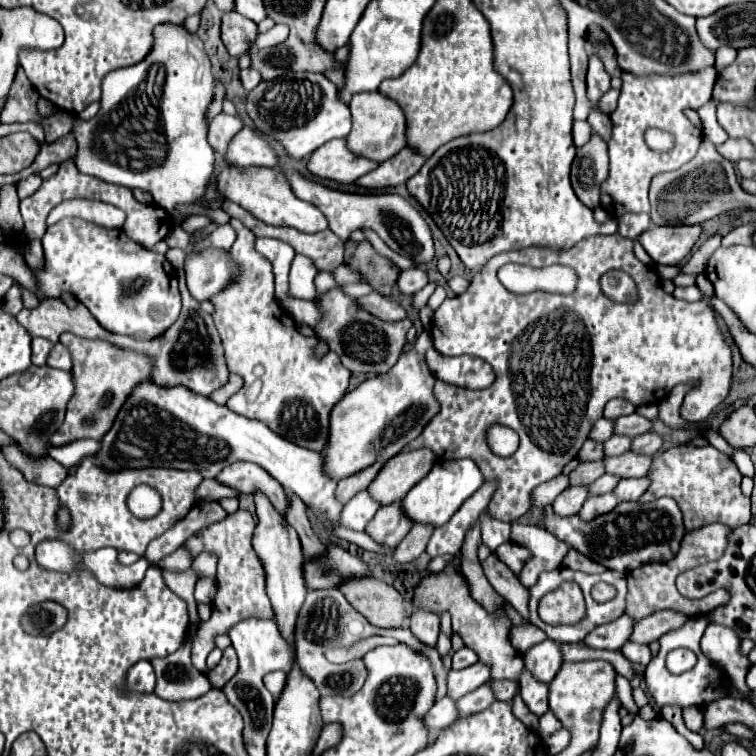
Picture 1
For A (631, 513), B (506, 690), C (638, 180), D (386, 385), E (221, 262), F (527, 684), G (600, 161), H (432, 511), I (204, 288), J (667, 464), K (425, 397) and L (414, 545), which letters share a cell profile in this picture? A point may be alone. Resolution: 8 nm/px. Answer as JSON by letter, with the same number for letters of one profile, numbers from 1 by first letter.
{"A":1,"B":2,"C":3,"D":4,"E":5,"F":6,"G":7,"H":8,"I":5,"J":9,"K":4,"L":10}

